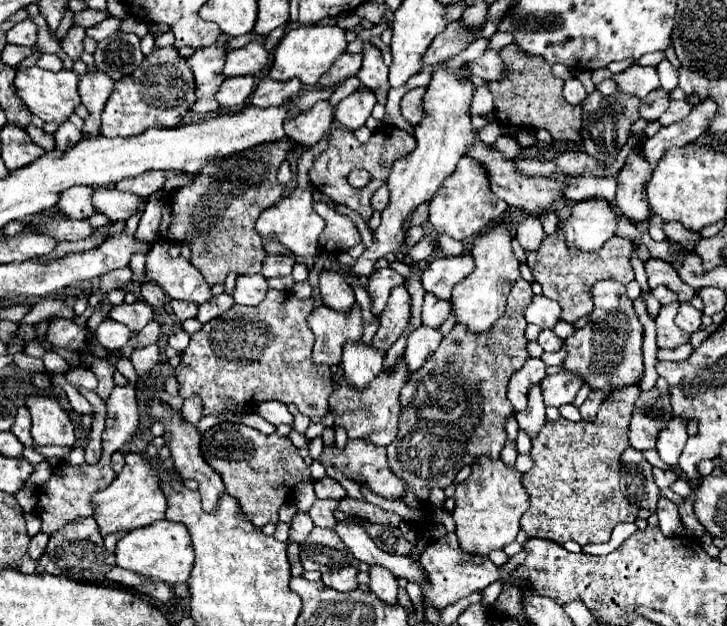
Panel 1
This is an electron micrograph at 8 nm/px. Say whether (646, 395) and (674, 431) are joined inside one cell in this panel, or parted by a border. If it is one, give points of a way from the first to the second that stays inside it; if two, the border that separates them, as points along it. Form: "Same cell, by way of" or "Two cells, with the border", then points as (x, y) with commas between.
Two cells, with the border (655, 449), (656, 437), (659, 435), (660, 429), (663, 429), (664, 425), (667, 425), (667, 422), (671, 420), (671, 418), (674, 415)

